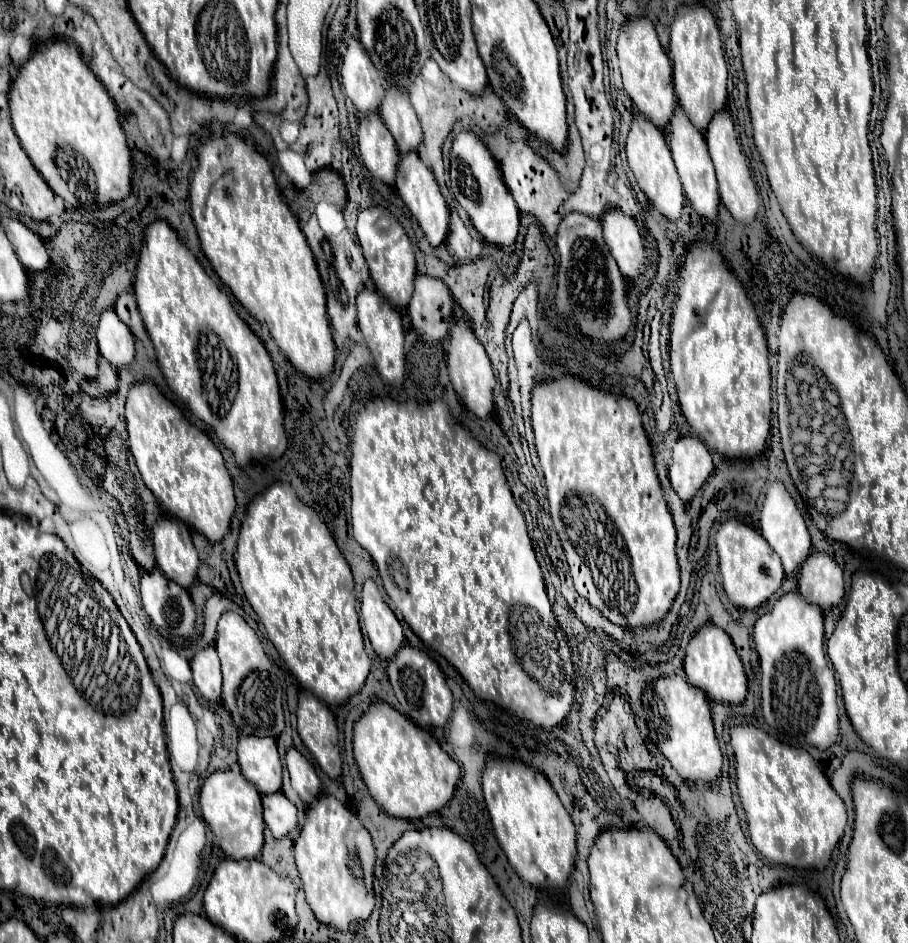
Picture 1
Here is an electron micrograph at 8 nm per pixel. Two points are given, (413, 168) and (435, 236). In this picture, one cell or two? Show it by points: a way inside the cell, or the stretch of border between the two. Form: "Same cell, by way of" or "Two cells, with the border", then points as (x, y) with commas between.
Same cell, by way of (424, 202)

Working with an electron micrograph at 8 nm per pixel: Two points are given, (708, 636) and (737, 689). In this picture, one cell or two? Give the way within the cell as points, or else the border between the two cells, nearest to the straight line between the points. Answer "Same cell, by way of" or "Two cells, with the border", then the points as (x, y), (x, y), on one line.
Same cell, by way of (716, 663), (724, 689)

